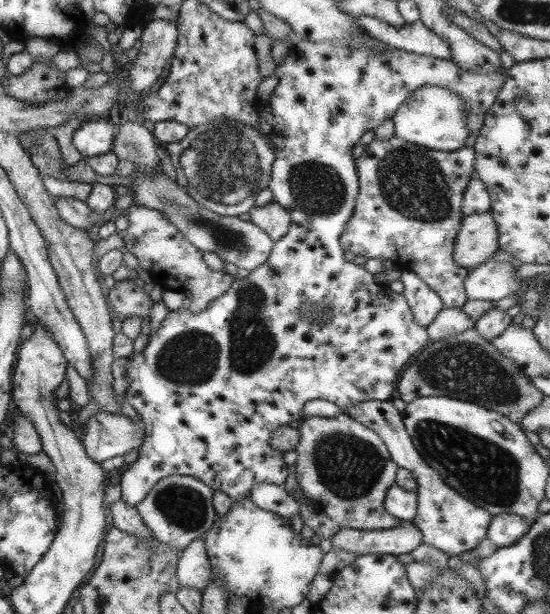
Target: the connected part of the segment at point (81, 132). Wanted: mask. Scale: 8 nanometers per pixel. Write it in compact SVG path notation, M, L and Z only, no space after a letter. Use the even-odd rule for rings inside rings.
M107 119L88 121L73 133L71 142L83 157L99 156L112 149L115 131Z

